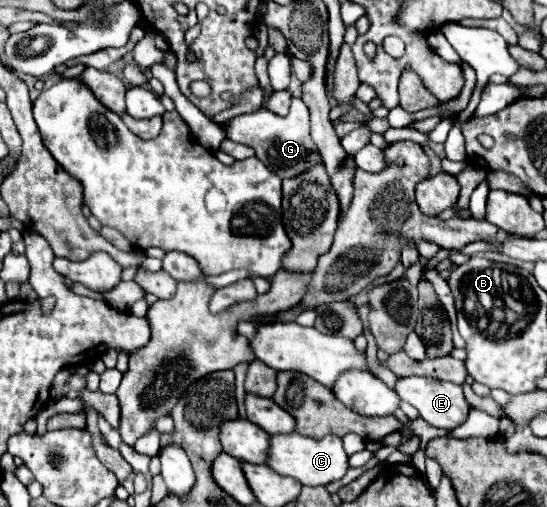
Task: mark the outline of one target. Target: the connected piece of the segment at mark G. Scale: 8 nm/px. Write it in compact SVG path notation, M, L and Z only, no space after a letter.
M296 97L292 99L290 115L286 115L286 117L270 113L268 109L260 109L260 111L238 115L238 117L230 119L226 125L226 137L236 143L252 147L256 151L256 157L270 171L278 173L278 177L282 177L282 179L298 177L298 175L306 173L308 169L312 169L314 165L322 163L322 155L310 137L310 113L308 113L304 101L300 101Z

